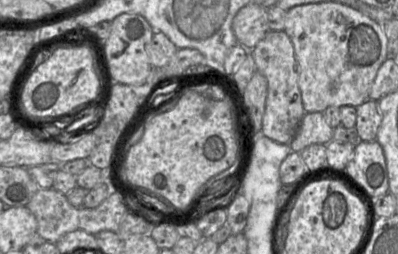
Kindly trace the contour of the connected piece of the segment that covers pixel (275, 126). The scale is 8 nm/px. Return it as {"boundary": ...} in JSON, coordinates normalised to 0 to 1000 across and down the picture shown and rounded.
{"boundary":[[[676,122],[631,197],[631,217],[641,240],[643,280],[668,307],[673,331],[656,520],[686,555],[729,567],[769,449],[749,335],[746,240],[736,173],[714,122]]]}

